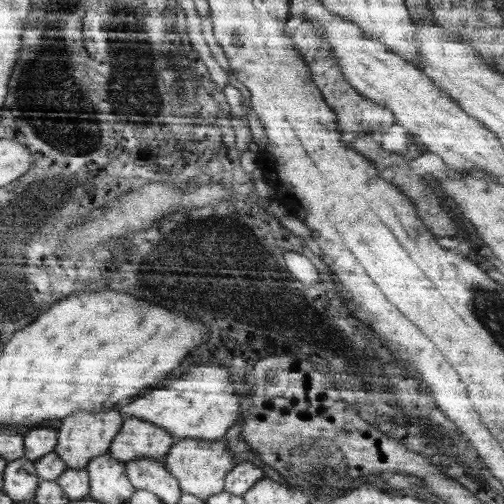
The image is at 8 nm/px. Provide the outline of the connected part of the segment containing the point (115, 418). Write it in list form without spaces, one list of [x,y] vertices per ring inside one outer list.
[[[112,408],[110,412],[100,414],[84,414],[80,412],[74,420],[62,420],[57,426],[57,443],[53,450],[65,462],[68,469],[80,470],[86,468],[90,460],[109,452],[114,436],[121,431],[124,418],[119,410]]]

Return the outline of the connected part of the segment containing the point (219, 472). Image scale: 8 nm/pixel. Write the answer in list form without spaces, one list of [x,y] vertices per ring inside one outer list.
[[[194,438],[179,439],[160,461],[177,478],[182,493],[192,494],[202,502],[223,492],[225,476],[234,468],[232,454],[226,450],[222,441],[202,442]]]

